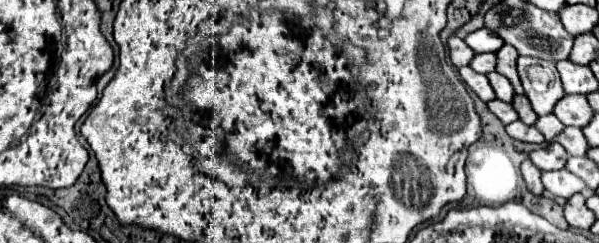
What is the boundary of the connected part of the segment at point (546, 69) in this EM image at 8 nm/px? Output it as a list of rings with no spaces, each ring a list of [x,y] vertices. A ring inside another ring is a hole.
[[[518,57],[518,75],[524,87],[524,95],[530,99],[536,115],[552,113],[554,101],[564,97],[560,75],[552,61],[536,57]]]

